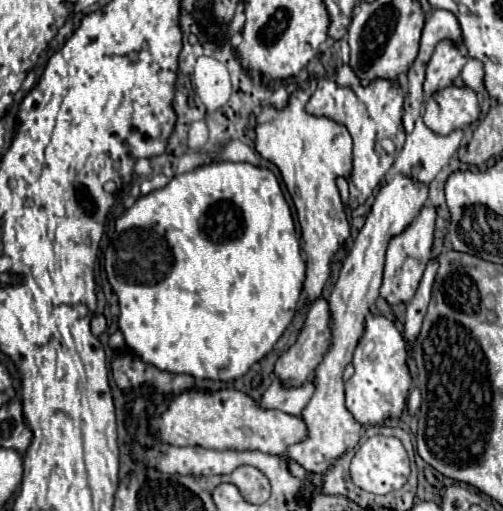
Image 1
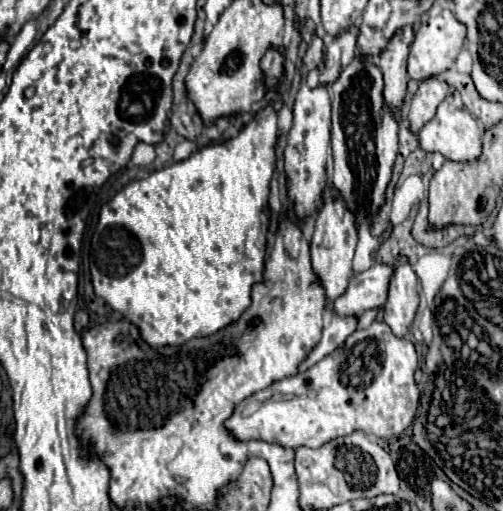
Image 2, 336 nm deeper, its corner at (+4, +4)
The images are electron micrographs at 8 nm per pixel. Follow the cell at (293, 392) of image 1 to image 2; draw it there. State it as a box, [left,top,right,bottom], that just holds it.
[300,316,358,372]

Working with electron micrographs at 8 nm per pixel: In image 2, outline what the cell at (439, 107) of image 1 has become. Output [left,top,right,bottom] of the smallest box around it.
[418,102,482,162]

